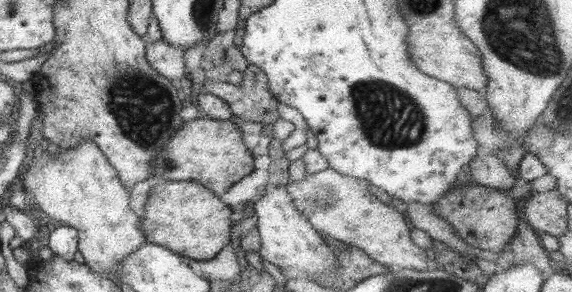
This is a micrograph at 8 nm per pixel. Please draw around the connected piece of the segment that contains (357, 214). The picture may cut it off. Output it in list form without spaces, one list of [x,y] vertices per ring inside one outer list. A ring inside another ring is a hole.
[[[328,167],[318,173],[308,173],[300,181],[288,179],[285,187],[296,211],[312,224],[318,235],[330,235],[360,248],[374,261],[391,268],[422,271],[432,267],[426,250],[411,240],[411,230],[402,212],[372,196],[368,181],[344,176]]]

